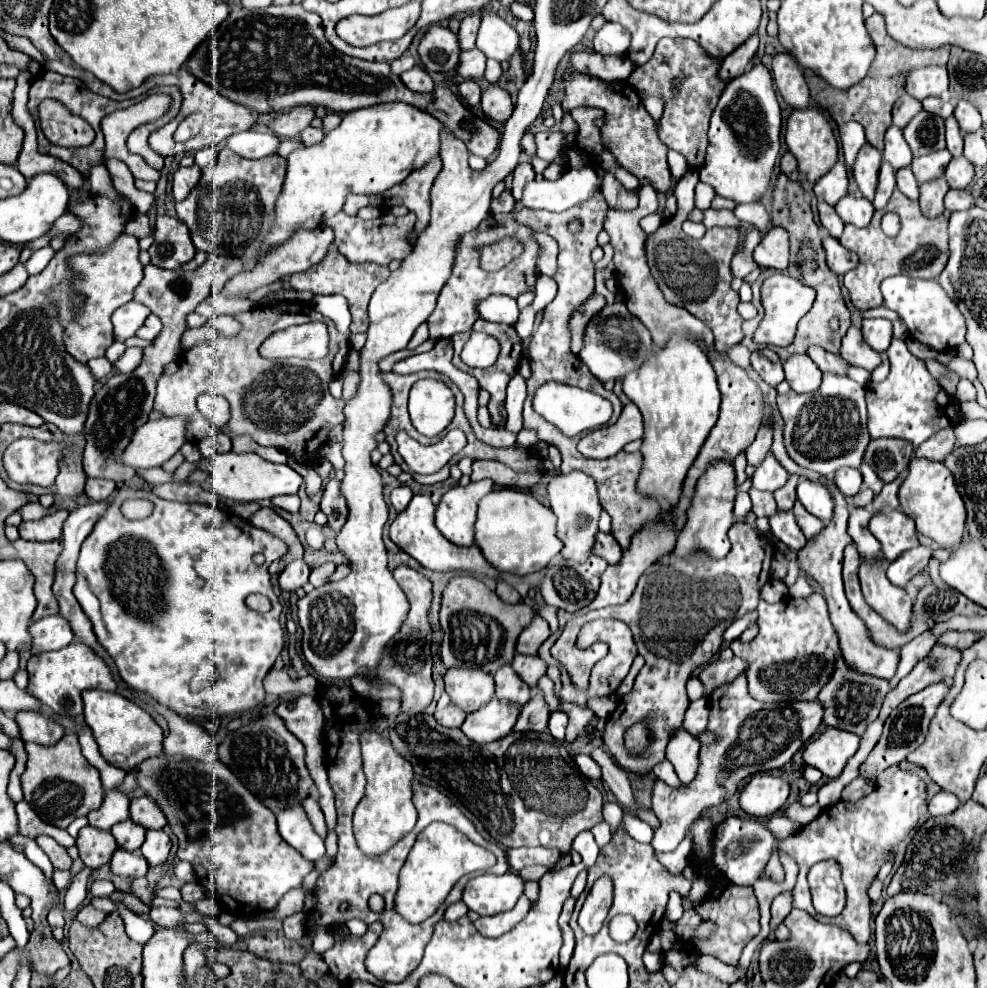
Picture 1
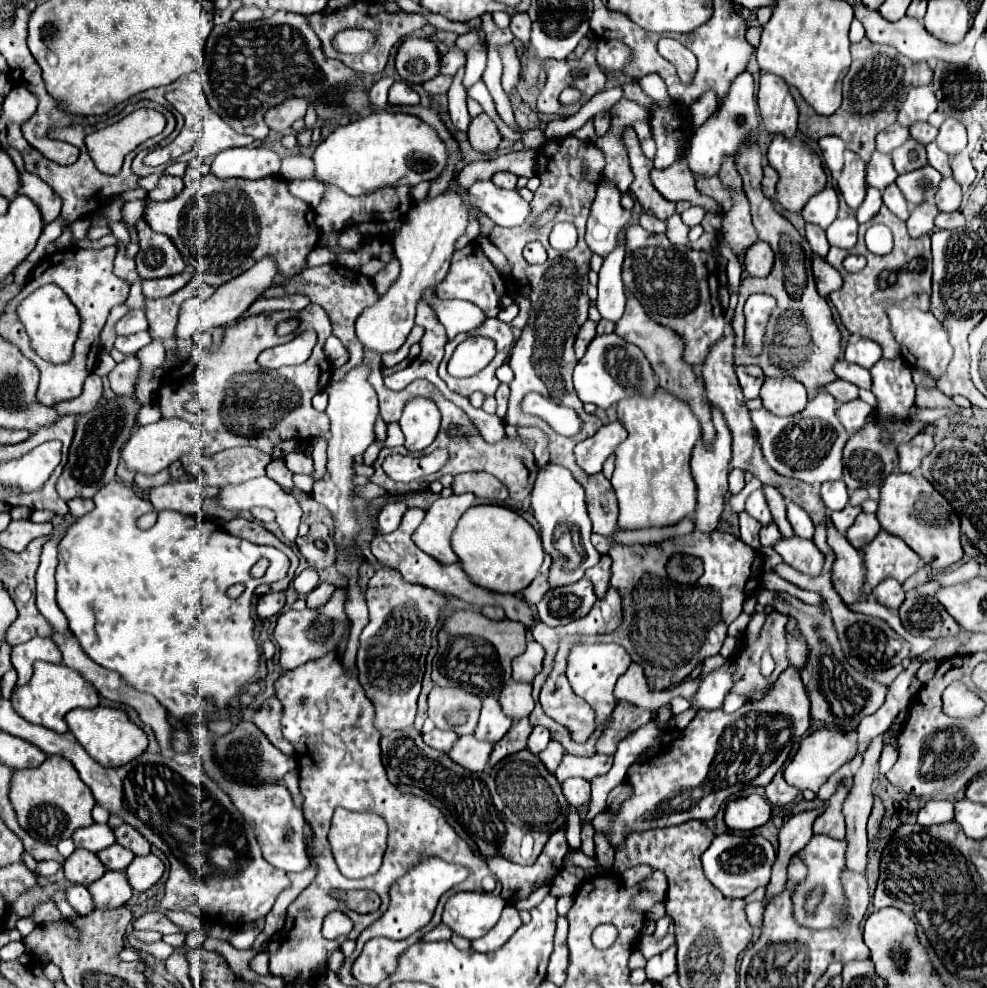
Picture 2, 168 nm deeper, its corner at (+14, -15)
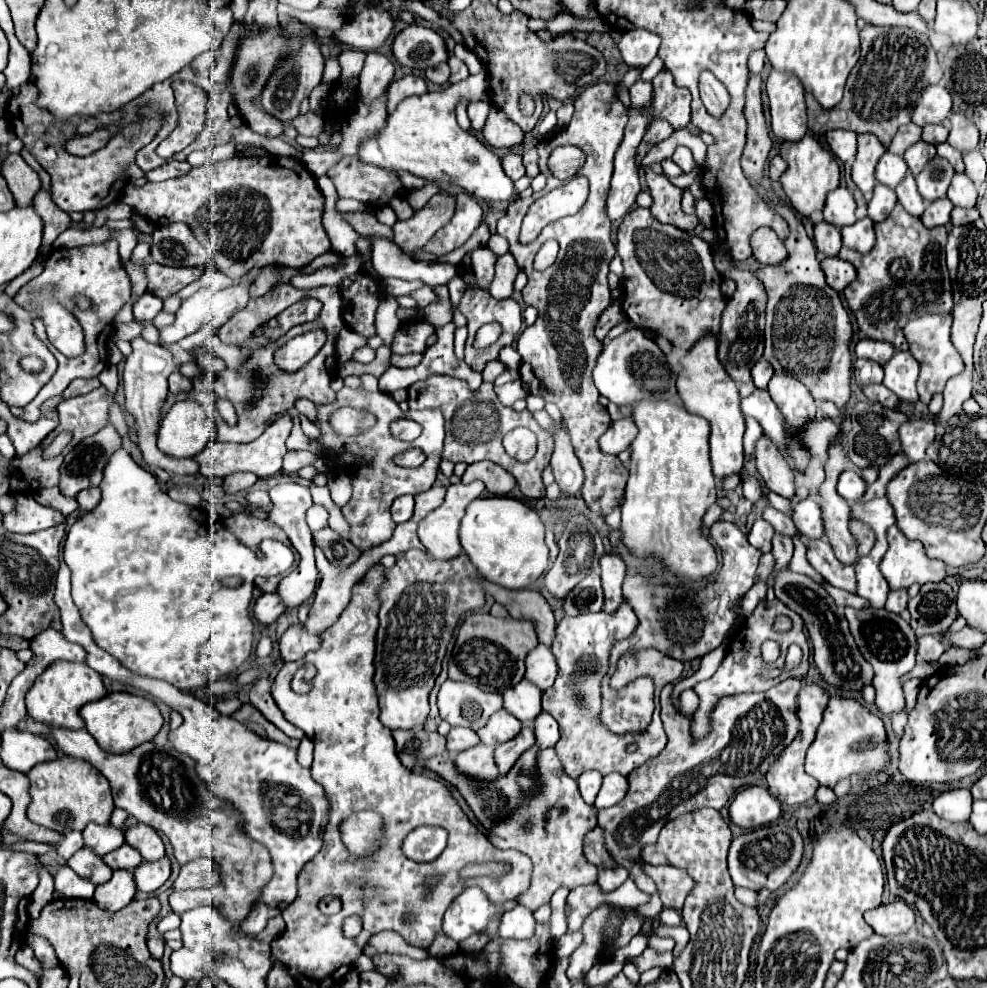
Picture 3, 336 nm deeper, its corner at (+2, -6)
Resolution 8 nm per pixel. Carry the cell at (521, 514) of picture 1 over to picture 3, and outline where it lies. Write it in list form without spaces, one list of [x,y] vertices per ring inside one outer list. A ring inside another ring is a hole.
[[[494,496],[494,498],[476,498],[474,502],[470,502],[460,524],[460,544],[482,578],[510,590],[528,588],[548,568],[548,546],[544,544],[544,524],[532,508],[514,498]]]

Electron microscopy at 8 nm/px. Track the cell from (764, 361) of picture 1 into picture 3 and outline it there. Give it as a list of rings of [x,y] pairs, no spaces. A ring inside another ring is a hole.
[[[760,360],[760,362],[756,362],[756,366],[752,370],[752,380],[754,380],[754,384],[758,388],[766,388],[768,382],[770,382],[770,378],[772,378],[772,374],[774,374],[772,366],[766,360]]]

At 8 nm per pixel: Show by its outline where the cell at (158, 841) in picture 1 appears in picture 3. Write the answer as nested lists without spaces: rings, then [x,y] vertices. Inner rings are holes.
[[[164,856],[158,862],[142,862],[134,870],[134,882],[138,892],[154,892],[158,890],[170,876],[170,860]]]

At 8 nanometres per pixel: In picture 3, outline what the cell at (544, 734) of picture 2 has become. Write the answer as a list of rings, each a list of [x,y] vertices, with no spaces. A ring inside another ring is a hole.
[[[542,712],[534,720],[534,734],[536,734],[536,746],[538,748],[550,748],[560,738],[560,734],[558,734],[558,722],[550,714]]]

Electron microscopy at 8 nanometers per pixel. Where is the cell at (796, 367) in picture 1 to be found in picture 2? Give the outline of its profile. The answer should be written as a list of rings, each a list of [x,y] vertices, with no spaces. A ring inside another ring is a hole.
[[[770,377],[764,381],[760,399],[764,409],[772,411],[774,415],[794,415],[806,407],[808,393],[804,385],[790,377]]]

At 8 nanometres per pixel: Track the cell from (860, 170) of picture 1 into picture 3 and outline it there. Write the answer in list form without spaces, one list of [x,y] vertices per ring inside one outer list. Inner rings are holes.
[[[874,134],[858,136],[858,154],[852,166],[852,180],[866,198],[872,196],[872,190],[876,186],[874,168],[884,152],[886,152],[884,144]]]

